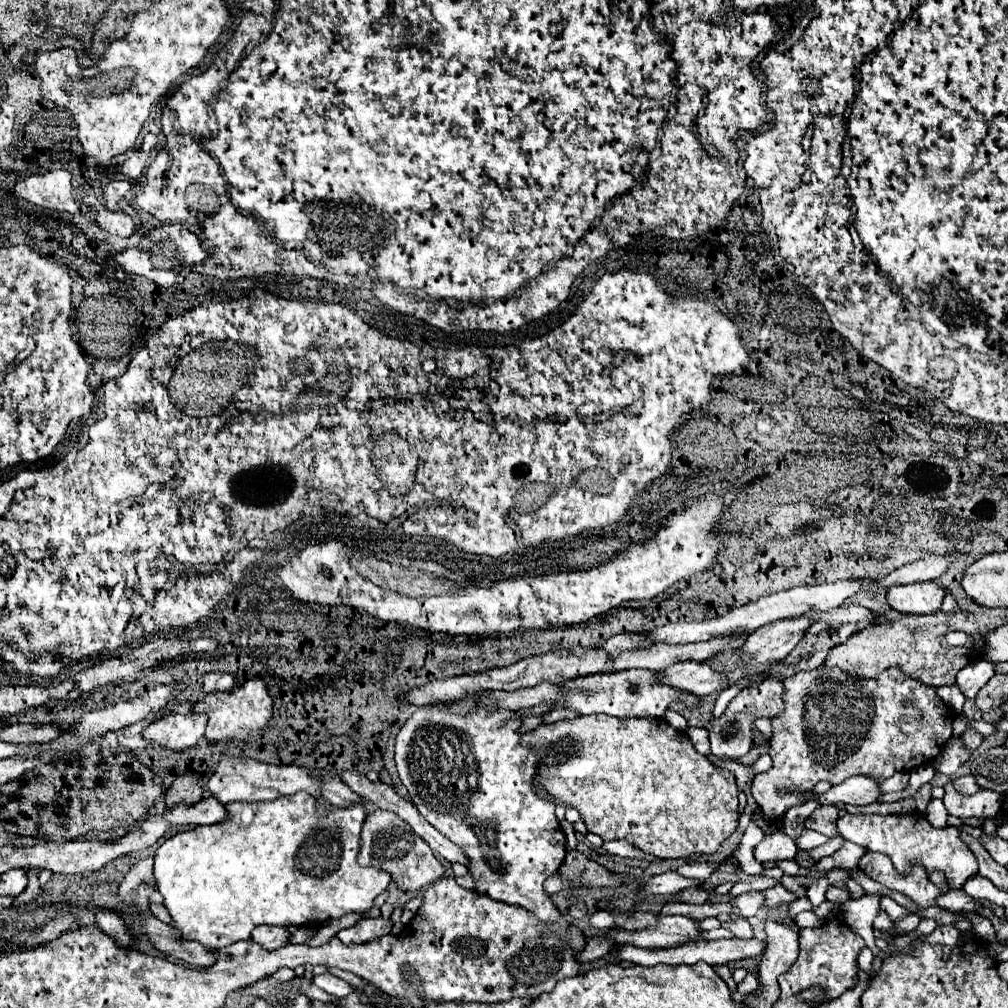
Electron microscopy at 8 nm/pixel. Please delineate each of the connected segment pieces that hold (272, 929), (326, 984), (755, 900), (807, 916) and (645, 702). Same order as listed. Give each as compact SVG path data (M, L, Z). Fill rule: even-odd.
M258 926L252 932L252 940L260 944L264 950L276 950L288 942L290 934L282 926Z
M330 972L316 976L316 978L314 978L314 984L316 984L318 988L322 988L324 992L336 996L336 998L344 998L344 996L348 996L348 994L352 992L352 990L350 990L352 986L350 986L348 982L344 982L344 980L340 980L340 978L332 976Z
M748 892L748 894L740 894L736 898L736 908L744 918L750 918L750 916L756 916L762 902L764 902L762 892Z
M812 911L801 912L794 921L800 928L818 928L822 925L822 920Z
M624 670L624 672L604 672L604 674L592 674L592 676L584 676L584 678L574 678L570 682L566 682L566 696L558 698L556 702L566 702L568 708L578 710L580 714L610 714L616 718L664 718L664 712L668 708L668 704L672 700L682 700L688 706L698 706L700 698L690 694L690 692L682 692L678 688L670 688L664 686L660 682L656 682L656 672L652 670ZM636 684L638 688L632 692L630 686ZM588 688L594 694L586 696L582 690Z

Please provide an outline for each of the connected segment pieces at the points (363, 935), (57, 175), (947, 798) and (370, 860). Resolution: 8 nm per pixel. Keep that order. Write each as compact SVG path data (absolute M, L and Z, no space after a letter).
M378 916L378 918L362 918L356 926L340 930L336 936L346 944L364 944L368 940L390 934L392 924L394 922L390 918L382 918L382 916Z
M52 170L46 174L30 176L26 180L16 182L14 194L24 198L36 206L58 210L58 212L76 212L76 204L72 200L72 176L66 170Z
M948 782L944 786L944 806L952 816L958 818L990 818L996 816L1000 806L1002 806L1002 796L998 792L988 792L988 790L978 790L972 796L964 796L954 790L954 786Z
M376 808L366 816L362 828L362 850L358 854L358 864L390 872L396 886L404 892L420 892L424 886L444 876L444 866L434 856L430 846L410 828L410 824L404 822L398 814L380 808Z

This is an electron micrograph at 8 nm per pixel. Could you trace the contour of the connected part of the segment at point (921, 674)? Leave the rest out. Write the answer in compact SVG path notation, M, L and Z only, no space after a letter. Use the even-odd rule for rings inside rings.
M956 610L956 612L942 612L928 616L912 616L912 614L898 614L888 620L876 622L872 626L866 626L864 630L852 634L846 642L834 646L828 652L826 666L838 666L848 674L860 676L860 678L876 678L886 668L898 668L900 672L930 684L930 686L944 686L954 684L956 674L960 668L964 668L968 662L974 660L974 650L964 648L944 648L942 638L950 630L962 630L968 636L980 636L988 634L990 630L996 630L1006 622L1006 616L998 610ZM988 612L988 614L986 614Z

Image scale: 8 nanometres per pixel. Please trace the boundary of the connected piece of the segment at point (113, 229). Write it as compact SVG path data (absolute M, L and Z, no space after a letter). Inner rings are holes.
M100 206L94 222L96 222L102 230L106 230L106 232L110 232L110 234L114 234L114 236L124 236L124 238L126 238L126 236L132 236L132 234L134 234L134 222L132 222L132 218L130 218L128 214L124 214L124 212L110 212L110 210L106 210L104 206Z

